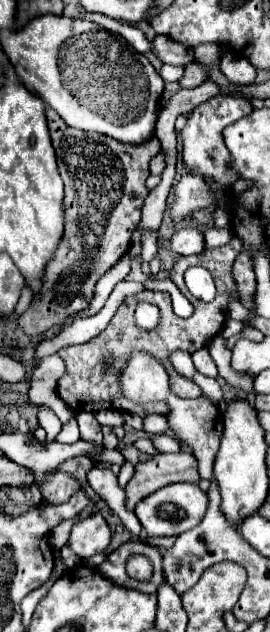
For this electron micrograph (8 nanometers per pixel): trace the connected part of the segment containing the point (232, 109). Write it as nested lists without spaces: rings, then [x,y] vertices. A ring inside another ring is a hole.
[[[214,96],[212,100],[206,100],[204,104],[196,106],[192,110],[192,116],[190,120],[186,122],[184,130],[182,130],[182,142],[184,142],[184,164],[186,164],[186,170],[194,172],[194,174],[200,174],[200,176],[212,176],[214,180],[222,182],[222,184],[232,184],[236,180],[236,174],[228,168],[228,162],[230,162],[230,154],[228,154],[228,148],[222,140],[222,130],[248,116],[252,112],[252,104],[244,98],[238,98],[238,96]]]

